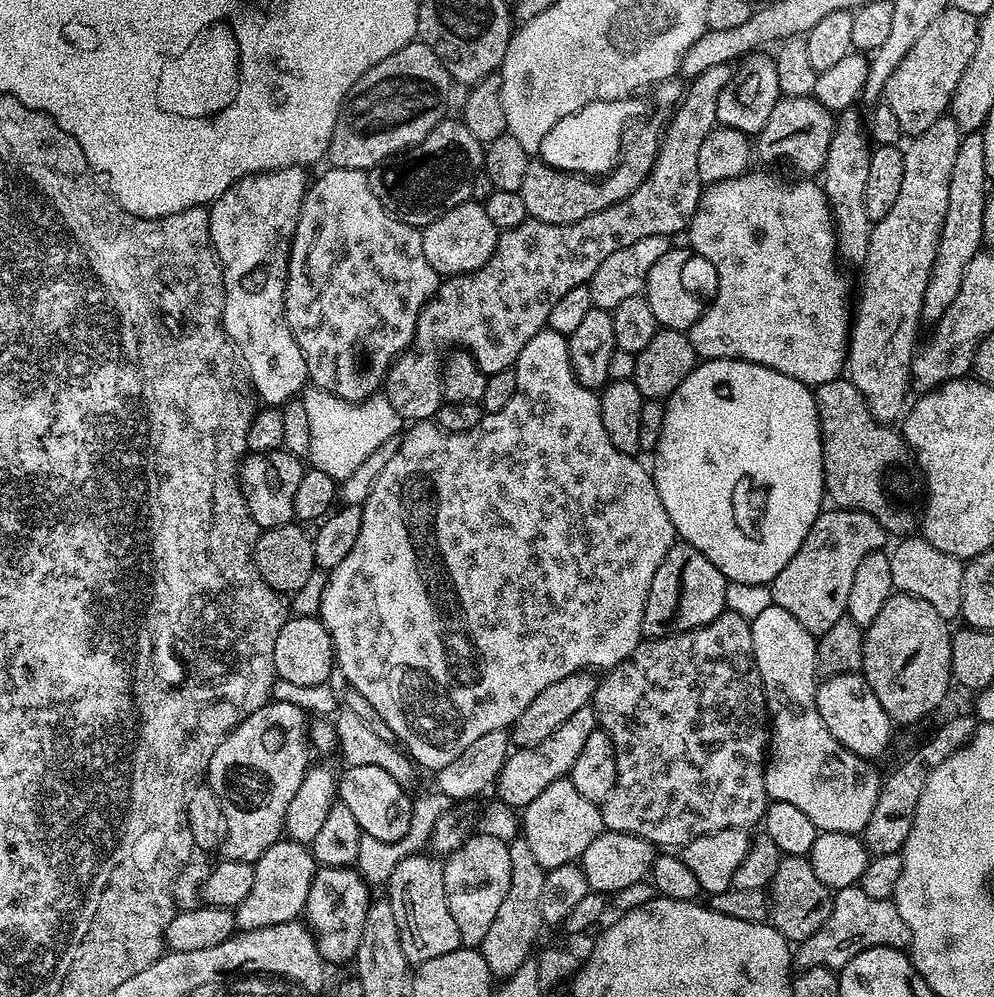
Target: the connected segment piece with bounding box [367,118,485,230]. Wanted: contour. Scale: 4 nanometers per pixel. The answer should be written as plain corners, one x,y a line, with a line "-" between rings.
445,118
438,122
438,126
434,126
434,130
430,130
430,134
426,134
426,138
422,138
420,144
408,149
399,158
393,159
379,168
367,169
370,190
374,190
378,202
382,202
382,206
387,212
399,216
402,222
422,230
446,210
459,204
465,204
472,199
472,183
476,173
481,171
484,153
485,145
480,144
478,138
474,138
474,134
470,134
463,119

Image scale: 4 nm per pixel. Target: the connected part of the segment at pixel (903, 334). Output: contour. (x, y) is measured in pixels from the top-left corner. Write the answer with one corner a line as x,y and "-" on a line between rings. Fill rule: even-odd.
945,114
921,136
913,136
903,149
902,190
890,214
875,221
862,265
864,289
860,305
855,305
848,337
846,378
862,394
875,420
896,422
909,403
912,357
918,351
916,330
921,327
922,298
930,282
942,222
946,222
946,202
950,202
950,170
958,154
962,133

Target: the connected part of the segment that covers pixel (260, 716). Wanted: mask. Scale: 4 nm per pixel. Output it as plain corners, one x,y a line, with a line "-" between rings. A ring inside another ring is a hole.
288,698
273,699
258,710
254,710
254,714
243,720
223,740
218,750
214,750
214,758
210,758
208,763
208,772
212,774
224,772
222,807
228,836
224,840
222,852
227,859
253,863
285,835
286,810
289,809
294,794
298,794
298,786
302,786
304,776
310,767
308,761
310,724
304,721
304,718
306,712
299,706
292,705

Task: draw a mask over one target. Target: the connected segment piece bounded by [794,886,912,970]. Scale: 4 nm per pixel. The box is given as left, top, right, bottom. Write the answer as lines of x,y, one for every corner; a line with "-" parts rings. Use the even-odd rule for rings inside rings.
859,886
841,888
833,895
832,909
826,922
810,938
799,941
794,952
794,960
801,969
844,968
850,958
858,958
862,950
871,948
907,949
911,945
910,926
902,922
902,914
898,914
892,900
869,898
866,890

